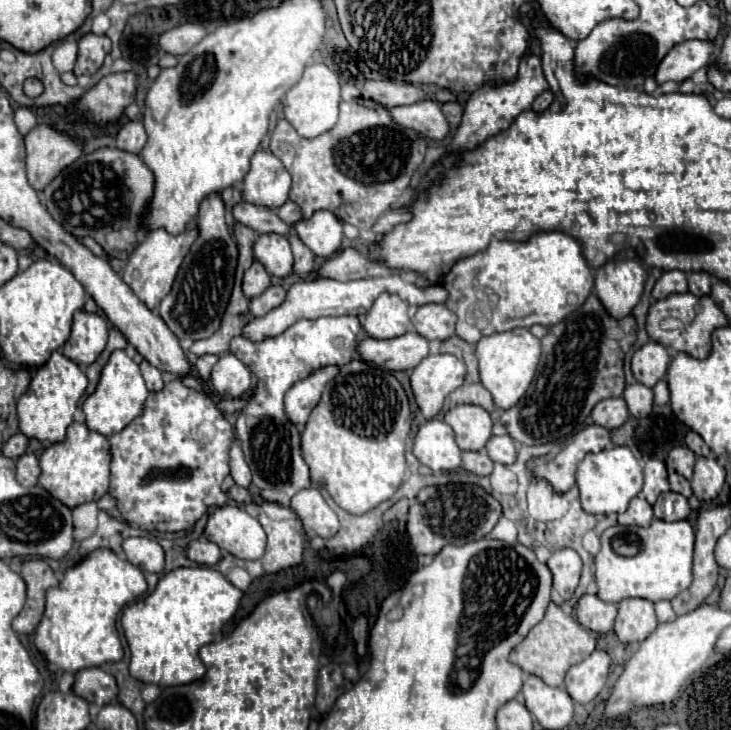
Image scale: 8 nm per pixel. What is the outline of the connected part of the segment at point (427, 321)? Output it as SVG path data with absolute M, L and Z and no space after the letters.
M424 304L416 310L412 324L426 340L446 340L454 334L456 316L444 304Z

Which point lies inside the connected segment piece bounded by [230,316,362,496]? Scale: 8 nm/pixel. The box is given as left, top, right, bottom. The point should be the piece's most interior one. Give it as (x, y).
(271, 443)

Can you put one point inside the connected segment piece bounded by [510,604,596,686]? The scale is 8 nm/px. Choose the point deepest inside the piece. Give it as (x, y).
(552, 646)

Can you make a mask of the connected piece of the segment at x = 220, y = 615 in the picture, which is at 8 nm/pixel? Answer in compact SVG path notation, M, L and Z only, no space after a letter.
M194 566L164 574L152 594L130 604L120 618L130 646L130 674L144 684L180 686L206 674L198 650L214 638L212 622L228 622L238 608L242 592L218 570Z

